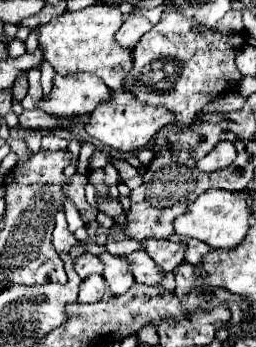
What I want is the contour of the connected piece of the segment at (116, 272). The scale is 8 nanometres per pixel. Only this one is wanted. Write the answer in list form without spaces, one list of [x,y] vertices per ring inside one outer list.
[[[110,252],[100,254],[100,260],[106,264],[104,268],[104,278],[108,282],[108,290],[112,294],[124,294],[132,284],[134,284],[134,276],[130,268],[130,262],[126,260],[126,256],[112,256]]]

